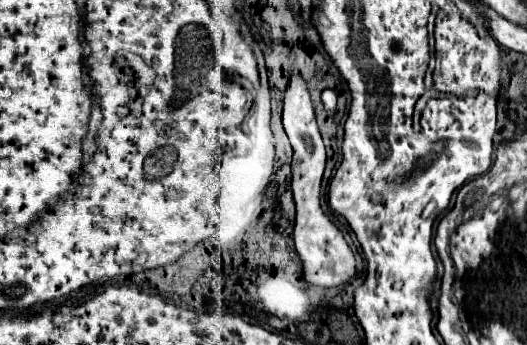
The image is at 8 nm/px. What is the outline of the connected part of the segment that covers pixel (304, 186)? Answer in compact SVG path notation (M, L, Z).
M300 74L290 76L290 82L284 94L282 124L294 148L292 182L290 182L290 188L294 192L294 202L296 202L294 242L304 264L304 280L314 286L324 286L324 288L344 284L354 278L356 260L342 232L332 224L328 214L322 210L322 178L324 178L324 168L326 168L326 150L324 150L322 136L316 126L316 114L314 114L314 104L310 98L308 84Z

